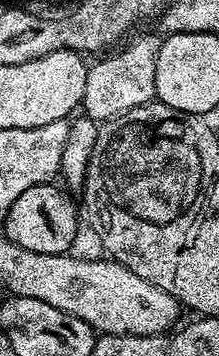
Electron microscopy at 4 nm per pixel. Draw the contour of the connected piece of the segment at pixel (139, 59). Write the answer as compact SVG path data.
M159 35L157 37L139 36L132 38L137 38L137 40L129 39L123 47L116 50L121 50L121 52L113 51L97 59L100 61L89 67L82 108L90 119L97 122L113 120L123 112L129 112L138 106L151 104L156 100L156 67L162 40Z

